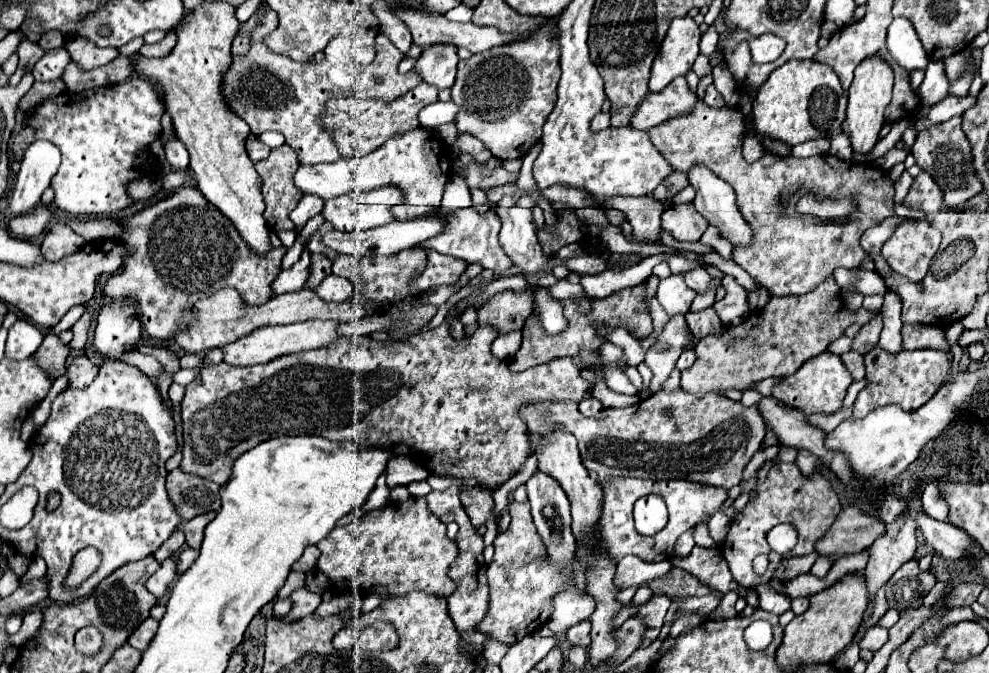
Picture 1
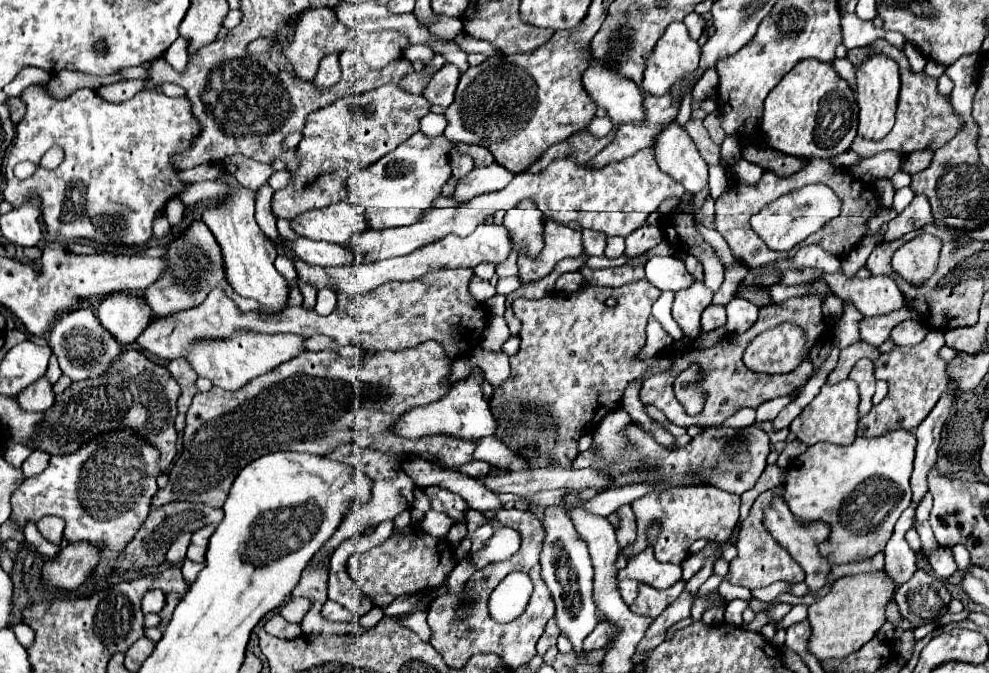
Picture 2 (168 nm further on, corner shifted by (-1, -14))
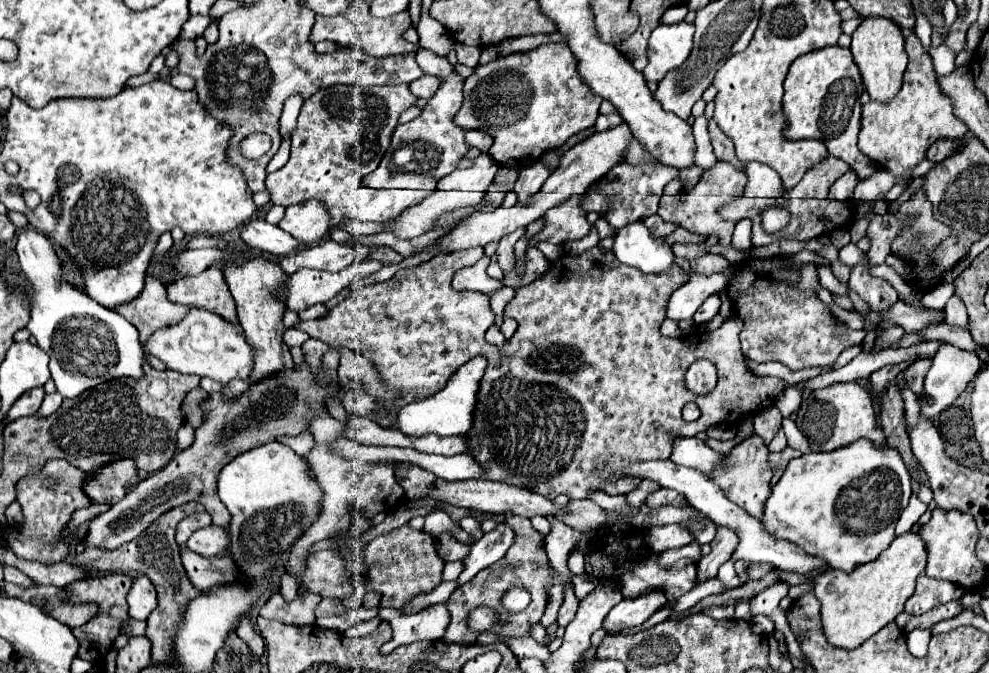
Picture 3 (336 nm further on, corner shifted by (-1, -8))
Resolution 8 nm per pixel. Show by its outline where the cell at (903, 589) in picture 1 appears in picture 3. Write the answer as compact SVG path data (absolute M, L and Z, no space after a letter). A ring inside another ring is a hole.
M921 576L915 588L915 594L907 600L905 612L907 614L923 614L939 604L945 604L949 600L957 600L963 596L963 588L953 582L933 580L929 576Z

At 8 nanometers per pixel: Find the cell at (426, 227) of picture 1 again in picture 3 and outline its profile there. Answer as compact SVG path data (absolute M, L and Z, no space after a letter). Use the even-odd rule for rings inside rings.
M249 220L245 226L241 226L239 236L247 244L247 248L273 256L285 256L303 248L299 240L295 240L281 228L269 224L267 220Z

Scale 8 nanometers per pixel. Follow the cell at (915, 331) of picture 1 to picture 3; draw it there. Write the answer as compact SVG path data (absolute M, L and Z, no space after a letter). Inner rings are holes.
M862 344L859 346L853 346L851 348L845 349L840 355L839 358L831 365L835 369L839 369L846 364L848 364L853 358L855 358L862 351Z

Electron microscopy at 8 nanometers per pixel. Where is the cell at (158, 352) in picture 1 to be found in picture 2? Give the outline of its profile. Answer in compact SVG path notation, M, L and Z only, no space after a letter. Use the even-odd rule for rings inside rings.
M127 348L119 358L115 358L115 362L111 362L107 374L85 382L73 382L55 398L55 404L45 412L45 420L31 448L45 450L47 454L71 454L83 442L101 432L131 428L159 448L161 470L165 470L177 454L177 430L173 422L177 416L179 394L181 388L165 366L159 366L141 352Z

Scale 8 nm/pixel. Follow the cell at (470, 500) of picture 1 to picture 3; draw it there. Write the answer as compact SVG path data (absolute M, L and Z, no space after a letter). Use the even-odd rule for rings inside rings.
M405 462L397 464L395 476L397 476L399 484L403 484L403 490L407 492L407 498L411 498L411 500L425 494L427 488L435 482L435 474L419 468L419 466L413 466L413 464L405 464Z

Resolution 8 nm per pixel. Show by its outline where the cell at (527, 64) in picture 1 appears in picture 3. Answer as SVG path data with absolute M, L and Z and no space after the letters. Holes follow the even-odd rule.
M543 44L537 50L525 54L509 54L493 60L485 66L477 66L475 74L465 80L463 88L465 102L455 116L455 122L467 130L483 130L495 138L495 144L489 150L489 156L507 168L527 168L541 160L547 150L563 146L573 134L595 124L599 116L599 106L603 100L591 94L591 88L579 80L575 56L565 44Z

